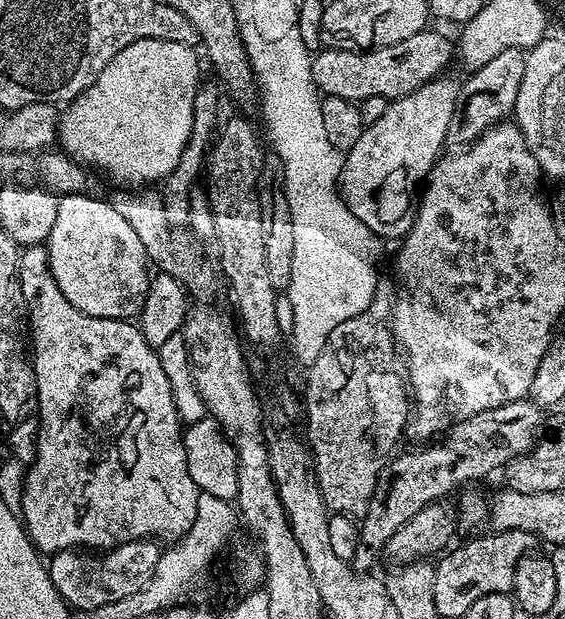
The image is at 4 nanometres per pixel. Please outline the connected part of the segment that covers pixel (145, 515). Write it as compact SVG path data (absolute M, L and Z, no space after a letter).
M47 246L24 247L20 251L20 284L22 285L22 297L28 306L30 350L36 374L35 406L40 407L36 428L36 456L24 476L21 497L22 522L32 539L32 544L37 551L51 557L57 551L65 549L107 549L129 543L135 539L153 541L181 539L190 529L190 525L194 525L194 513L198 513L198 497L201 492L194 485L194 477L190 477L190 469L186 465L182 424L174 409L170 381L166 381L166 373L162 369L162 361L158 361L156 348L148 344L146 337L142 337L140 328L135 322L126 319L90 317L86 313L74 309L74 305L70 305L70 301L66 301L66 297L62 297L62 289L58 289L58 285L54 281L54 273L50 273Z

